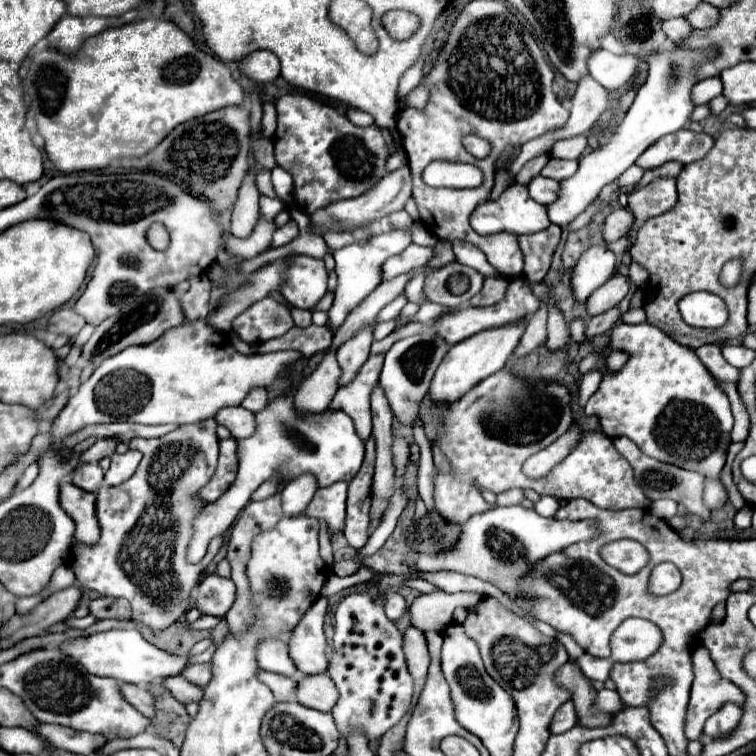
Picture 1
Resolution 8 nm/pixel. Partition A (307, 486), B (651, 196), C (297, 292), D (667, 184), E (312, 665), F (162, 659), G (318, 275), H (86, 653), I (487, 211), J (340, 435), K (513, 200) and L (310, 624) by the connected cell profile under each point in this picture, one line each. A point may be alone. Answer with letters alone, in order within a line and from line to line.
A
B D
C G
E L
F H
I K
J

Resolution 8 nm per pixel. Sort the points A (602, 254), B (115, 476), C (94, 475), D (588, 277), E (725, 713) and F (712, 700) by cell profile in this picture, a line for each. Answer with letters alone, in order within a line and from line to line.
A D
B
C
E
F

